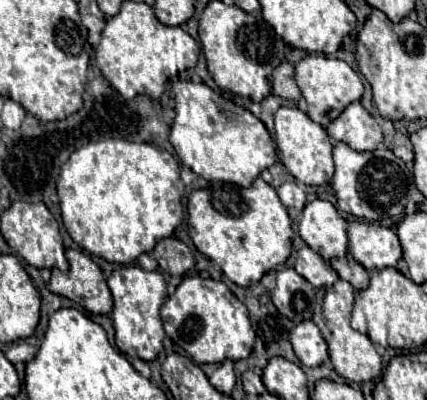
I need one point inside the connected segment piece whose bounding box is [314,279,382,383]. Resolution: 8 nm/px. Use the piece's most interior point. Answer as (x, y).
(352, 354)

